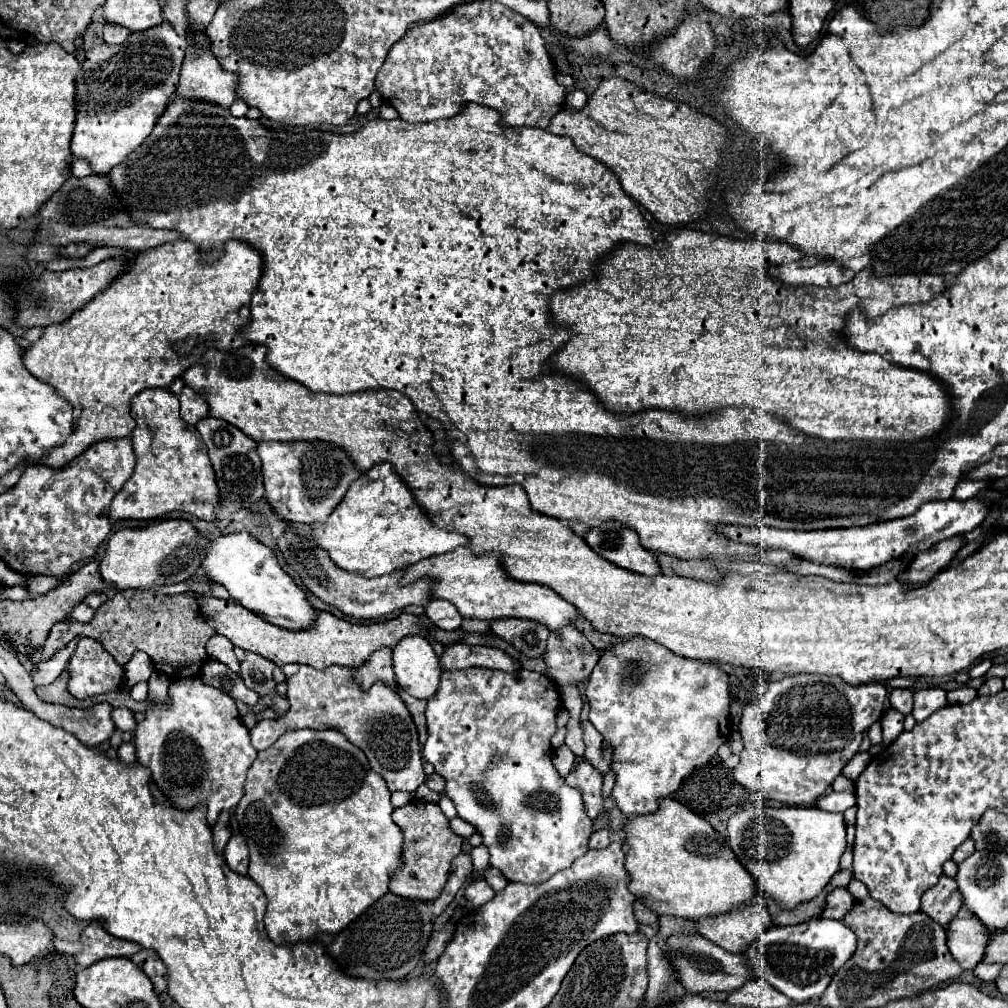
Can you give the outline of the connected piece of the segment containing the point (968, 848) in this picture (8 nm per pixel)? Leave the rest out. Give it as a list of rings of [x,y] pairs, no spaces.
[[[966,839],[962,845],[958,845],[958,849],[954,851],[954,855],[952,855],[952,859],[956,861],[956,863],[962,863],[966,857],[970,857],[974,853],[974,841],[972,839]]]

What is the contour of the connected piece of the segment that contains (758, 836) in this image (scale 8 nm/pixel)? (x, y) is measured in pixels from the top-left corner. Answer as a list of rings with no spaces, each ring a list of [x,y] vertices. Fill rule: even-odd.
[[[750,805],[750,807],[746,807],[742,811],[736,811],[736,813],[730,815],[730,819],[728,819],[728,839],[730,839],[730,847],[736,853],[738,861],[758,879],[758,883],[762,887],[762,893],[764,893],[762,905],[766,905],[768,899],[774,897],[780,907],[792,909],[798,903],[814,899],[828,885],[828,881],[832,879],[832,875],[840,869],[838,863],[840,863],[840,857],[842,857],[842,853],[846,849],[846,821],[844,821],[844,813],[830,813],[830,811],[822,811],[822,809],[816,809],[816,807],[762,807],[762,809],[756,809],[754,805]]]

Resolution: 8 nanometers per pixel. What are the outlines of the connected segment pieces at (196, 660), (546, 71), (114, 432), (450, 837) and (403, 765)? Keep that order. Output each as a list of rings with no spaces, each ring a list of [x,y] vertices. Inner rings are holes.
[[[153,588],[146,591],[116,591],[89,623],[71,621],[64,628],[61,622],[56,623],[46,640],[44,653],[30,655],[17,652],[16,656],[22,663],[48,661],[76,636],[85,636],[98,639],[102,647],[118,661],[118,665],[126,665],[136,651],[144,651],[150,655],[156,671],[168,675],[168,679],[180,679],[194,677],[198,673],[198,667],[208,659],[204,647],[212,635],[214,629],[200,617],[196,597],[190,593],[166,597],[156,595]]]
[[[472,1],[456,5],[450,15],[412,25],[390,49],[376,75],[376,89],[384,103],[392,103],[400,117],[410,123],[450,118],[458,115],[466,103],[478,103],[498,109],[502,113],[502,121],[510,127],[548,127],[550,119],[560,111],[566,99],[566,89],[556,83],[554,75],[554,65],[536,25],[502,3]]]
[[[230,239],[224,249],[222,249],[222,255],[220,259],[212,261],[212,263],[204,263],[200,259],[202,253],[198,253],[198,247],[190,241],[172,241],[172,243],[166,243],[166,245],[160,245],[160,247],[154,247],[154,249],[148,249],[148,251],[142,251],[138,253],[136,257],[132,257],[132,263],[126,265],[126,269],[118,275],[118,279],[114,279],[114,283],[110,283],[102,293],[94,295],[94,299],[90,303],[86,303],[82,309],[78,309],[70,319],[66,319],[64,323],[54,323],[54,325],[48,325],[42,333],[42,337],[30,345],[24,353],[22,353],[22,361],[24,361],[24,367],[40,381],[52,385],[56,389],[56,393],[68,401],[74,409],[74,431],[72,435],[66,439],[66,443],[62,447],[54,447],[48,451],[48,455],[42,455],[40,459],[28,459],[28,465],[34,465],[34,463],[40,463],[40,465],[48,465],[52,469],[56,467],[64,467],[66,463],[70,463],[74,457],[78,457],[82,451],[86,451],[90,445],[102,441],[102,439],[120,439],[120,437],[128,437],[132,433],[132,429],[136,427],[136,421],[132,419],[130,415],[130,401],[136,393],[140,393],[142,389],[148,389],[148,387],[168,387],[176,377],[182,375],[182,371],[186,371],[186,367],[190,367],[194,361],[198,361],[198,357],[204,353],[204,349],[208,349],[206,345],[212,345],[216,349],[234,349],[234,347],[244,347],[248,341],[242,337],[242,329],[240,327],[246,327],[250,323],[250,297],[252,293],[258,289],[258,283],[260,283],[260,277],[262,277],[262,269],[264,269],[264,259],[260,255],[258,249],[254,249],[252,245],[244,243],[244,241],[236,241],[236,239]],[[186,337],[196,337],[196,339],[204,339],[208,337],[206,345],[200,343],[190,357],[178,357],[176,351],[172,349],[170,343],[178,341],[178,339],[186,339]]]
[[[410,801],[408,805],[394,809],[392,817],[394,823],[404,833],[404,845],[402,845],[402,867],[392,875],[390,891],[394,895],[402,895],[408,899],[422,899],[422,901],[436,899],[448,879],[452,859],[462,851],[462,837],[454,835],[448,819],[434,803]]]
[[[300,665],[298,673],[288,681],[290,711],[282,719],[262,719],[252,729],[254,749],[268,749],[284,731],[290,729],[338,729],[364,751],[372,769],[386,779],[390,791],[414,793],[426,779],[422,769],[422,745],[418,743],[418,731],[406,709],[402,697],[384,681],[376,681],[370,689],[362,689],[354,679],[354,673],[346,667],[314,669]]]

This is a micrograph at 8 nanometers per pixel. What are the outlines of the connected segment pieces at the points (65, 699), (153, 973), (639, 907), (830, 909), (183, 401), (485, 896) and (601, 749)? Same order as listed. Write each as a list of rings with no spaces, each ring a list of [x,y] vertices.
[[[64,669],[62,675],[54,683],[50,683],[48,687],[36,687],[36,695],[42,701],[62,703],[62,705],[68,705],[68,707],[78,707],[78,709],[88,709],[88,707],[92,707],[92,705],[98,703],[98,699],[84,699],[84,701],[80,701],[74,695],[70,695],[68,689],[66,689],[68,677],[70,677],[70,673],[68,673],[68,669]]]
[[[142,949],[136,955],[130,957],[138,967],[142,967],[142,971],[150,977],[150,981],[154,983],[156,993],[164,993],[166,985],[168,985],[168,969],[162,963],[162,959],[158,957],[156,951],[152,949]]]
[[[642,899],[636,901],[636,905],[634,905],[634,915],[636,915],[636,919],[638,919],[642,925],[654,925],[654,923],[658,921],[658,915],[656,915],[646,903],[642,903]]]
[[[834,889],[826,897],[826,907],[820,913],[820,917],[840,921],[840,919],[844,919],[846,911],[850,911],[852,905],[854,905],[854,897],[848,893],[848,889]]]
[[[184,387],[182,393],[178,395],[180,401],[180,417],[188,425],[196,425],[200,419],[208,417],[208,403],[202,393],[192,391],[190,387]]]
[[[478,879],[478,881],[472,881],[466,891],[464,891],[466,899],[468,899],[468,905],[466,905],[466,911],[478,911],[486,901],[490,901],[494,897],[494,891],[490,889],[490,885],[484,881],[484,879]]]
[[[588,721],[582,723],[582,729],[584,729],[584,743],[586,743],[584,759],[600,775],[606,775],[610,771],[610,763],[612,763],[612,747],[606,743],[606,739]]]

